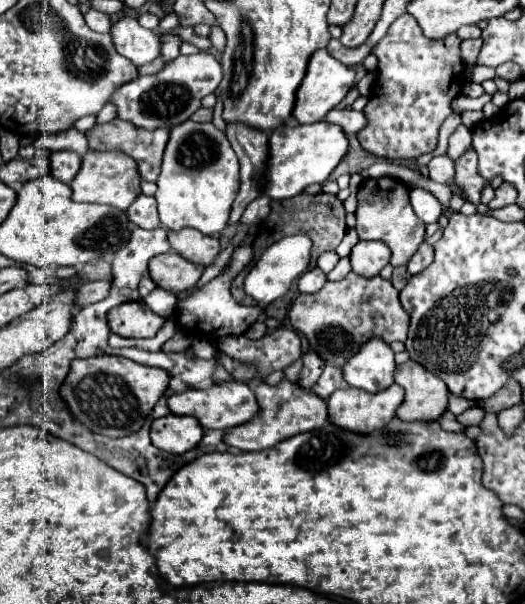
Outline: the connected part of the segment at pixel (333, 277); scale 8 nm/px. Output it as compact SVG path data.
M339 259L339 263L337 263L335 269L327 275L327 279L329 279L329 281L341 281L341 279L345 279L345 277L349 275L349 271L351 271L349 259Z

